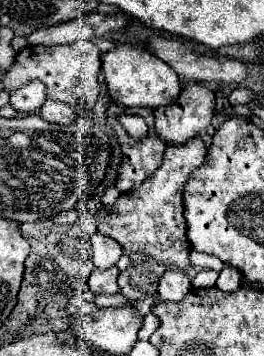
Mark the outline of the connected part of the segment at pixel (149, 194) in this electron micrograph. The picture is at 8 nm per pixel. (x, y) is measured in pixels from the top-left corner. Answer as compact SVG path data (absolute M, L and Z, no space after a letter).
M193 138L185 146L169 146L165 150L163 164L137 188L119 196L111 206L117 214L105 220L105 226L99 222L99 232L115 238L126 250L142 252L153 256L169 268L185 270L191 266L191 244L187 240L187 224L183 216L183 186L193 168L197 168L205 158L205 142Z

